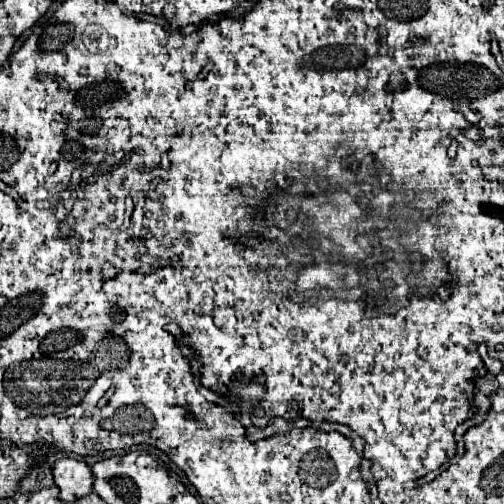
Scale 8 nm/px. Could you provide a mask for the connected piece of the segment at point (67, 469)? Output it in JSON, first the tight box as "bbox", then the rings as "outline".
{"bbox":[53,456,93,500],"outline":[[[63,456],[53,462],[53,478],[59,486],[61,500],[75,500],[87,496],[93,490],[91,466],[83,460]]]}

